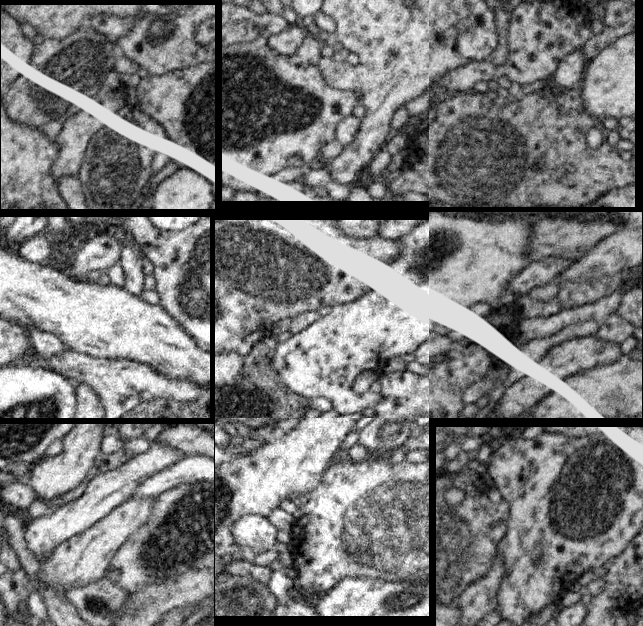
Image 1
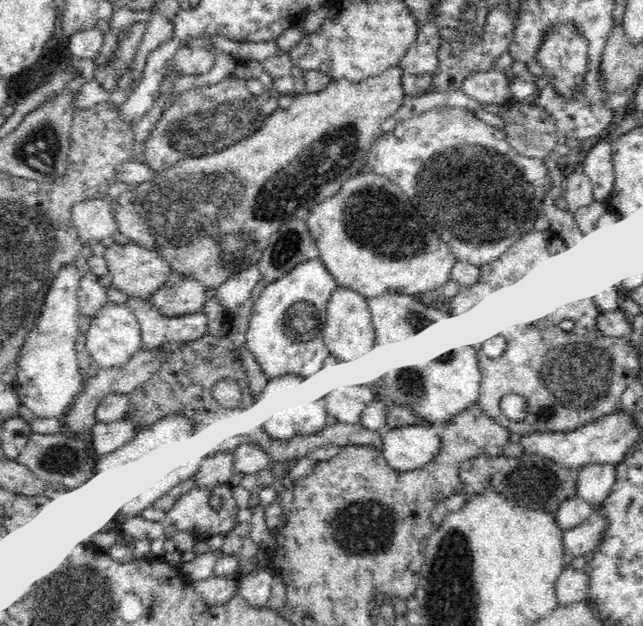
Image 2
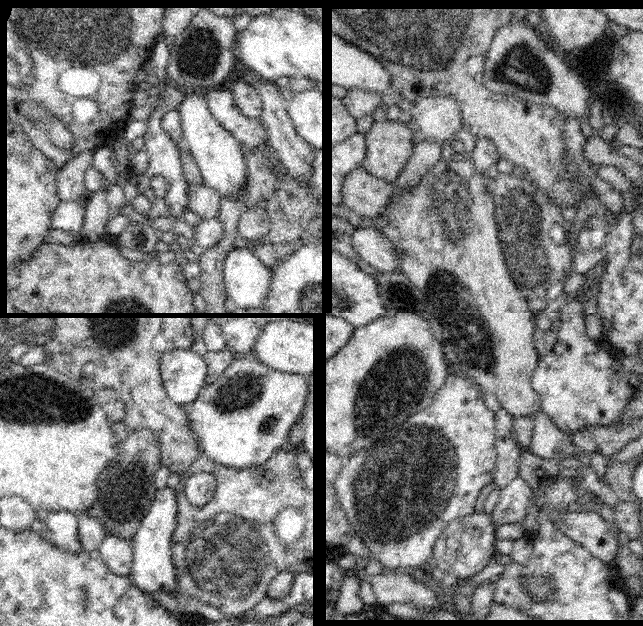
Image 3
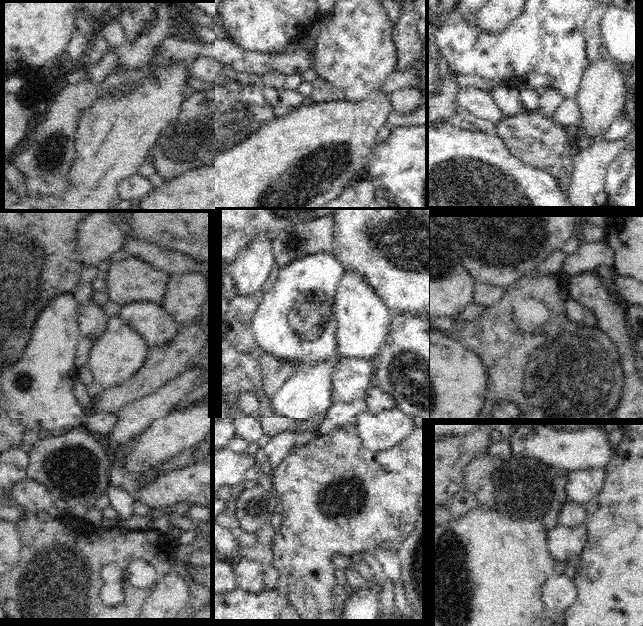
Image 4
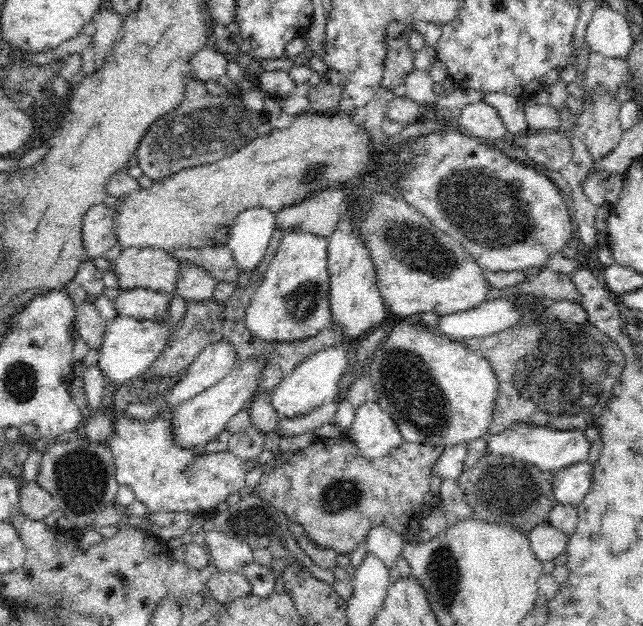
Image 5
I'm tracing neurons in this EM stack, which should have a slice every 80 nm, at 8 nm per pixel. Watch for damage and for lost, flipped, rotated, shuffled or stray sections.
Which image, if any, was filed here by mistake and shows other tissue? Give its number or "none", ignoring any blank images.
1

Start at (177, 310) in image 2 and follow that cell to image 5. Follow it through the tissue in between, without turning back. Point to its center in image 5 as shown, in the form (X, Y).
(194, 284)

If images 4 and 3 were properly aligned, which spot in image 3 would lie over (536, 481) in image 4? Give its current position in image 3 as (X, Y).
(124, 502)

